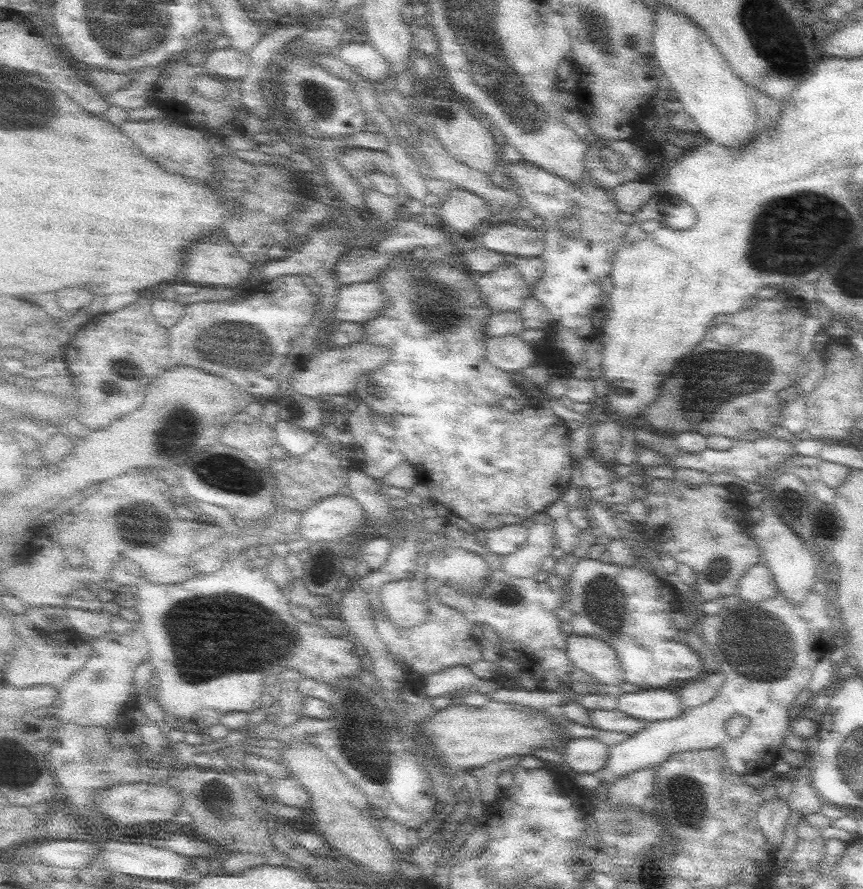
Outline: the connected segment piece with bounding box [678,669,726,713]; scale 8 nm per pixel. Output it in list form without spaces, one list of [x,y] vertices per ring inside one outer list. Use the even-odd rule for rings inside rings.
[[[721,669],[706,670],[703,676],[697,680],[692,680],[678,692],[681,694],[683,713],[710,702],[710,699],[714,698],[714,695],[724,687],[725,681],[726,676]]]

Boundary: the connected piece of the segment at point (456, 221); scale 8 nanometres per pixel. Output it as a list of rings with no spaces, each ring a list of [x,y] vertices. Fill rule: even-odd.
[[[456,188],[448,201],[431,214],[438,224],[451,226],[466,235],[468,231],[480,229],[492,215],[488,201],[464,188]]]

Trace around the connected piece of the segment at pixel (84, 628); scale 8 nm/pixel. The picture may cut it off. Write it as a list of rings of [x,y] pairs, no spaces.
[[[68,608],[66,617],[72,629],[91,641],[111,630],[110,623],[115,616],[104,610],[94,613],[88,610]]]

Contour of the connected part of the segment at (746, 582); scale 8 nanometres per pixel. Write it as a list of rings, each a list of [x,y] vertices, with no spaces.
[[[762,561],[744,574],[738,594],[749,605],[768,601],[778,592],[774,574],[770,571],[768,564]]]

